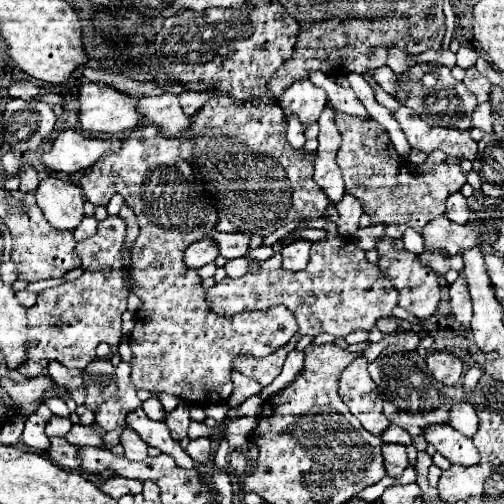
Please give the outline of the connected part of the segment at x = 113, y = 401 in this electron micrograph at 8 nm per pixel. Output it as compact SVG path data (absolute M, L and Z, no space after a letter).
M121 361L116 366L116 378L118 378L120 394L114 396L114 398L110 398L110 400L106 400L104 404L100 404L98 410L94 412L96 426L100 426L106 432L122 428L126 424L124 418L126 418L128 410L138 408L142 404L140 398L136 396L136 390L134 390L134 386L132 386L130 380L130 364Z

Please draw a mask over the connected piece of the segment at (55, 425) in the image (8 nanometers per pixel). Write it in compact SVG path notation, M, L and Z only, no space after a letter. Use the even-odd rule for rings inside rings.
M52 416L50 422L45 426L45 433L48 437L64 437L70 430L70 426L72 426L72 422L68 418Z

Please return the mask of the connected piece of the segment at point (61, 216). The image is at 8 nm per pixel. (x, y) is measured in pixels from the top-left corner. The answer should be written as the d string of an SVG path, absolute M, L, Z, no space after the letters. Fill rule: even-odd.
M44 178L36 188L36 200L46 220L58 230L74 230L84 218L82 188L72 180Z

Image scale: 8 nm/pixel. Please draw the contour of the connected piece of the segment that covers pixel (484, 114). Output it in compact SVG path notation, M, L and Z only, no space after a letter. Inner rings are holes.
M490 102L476 106L476 110L472 112L472 126L480 128L484 132L492 132L492 106L490 106Z

